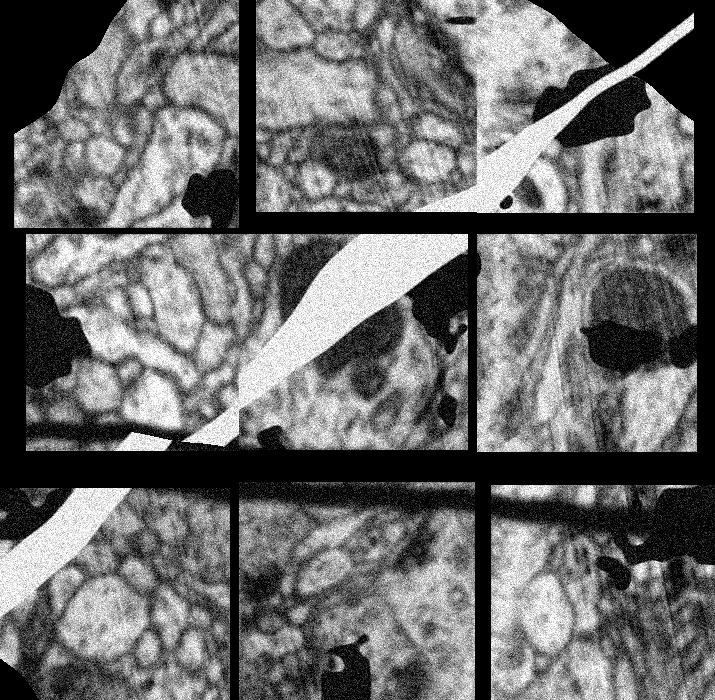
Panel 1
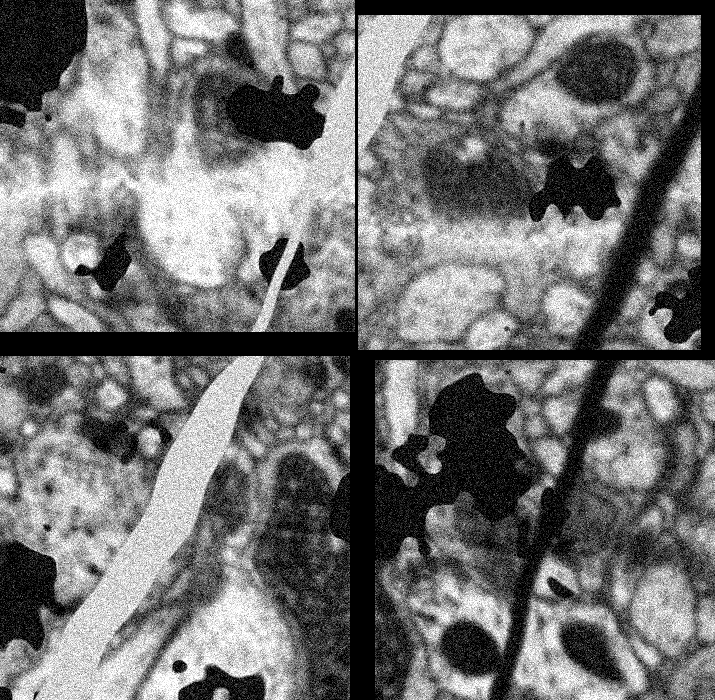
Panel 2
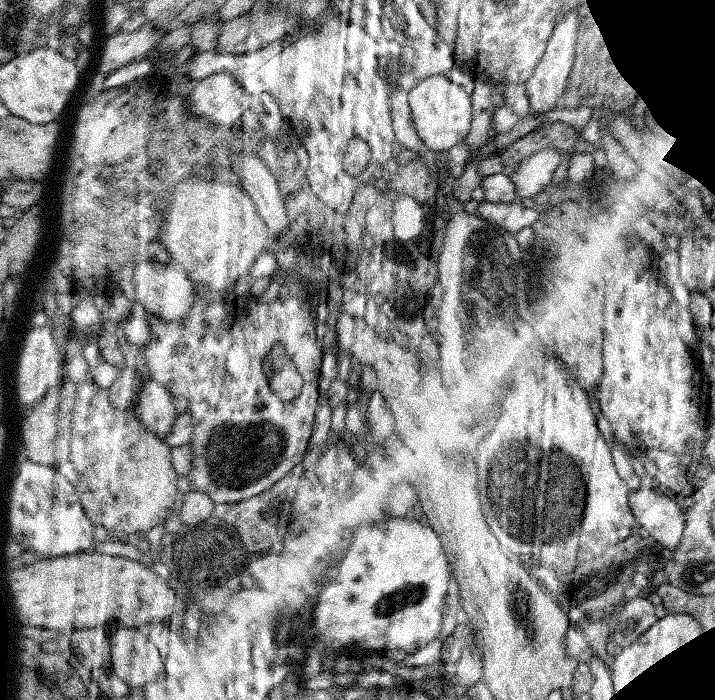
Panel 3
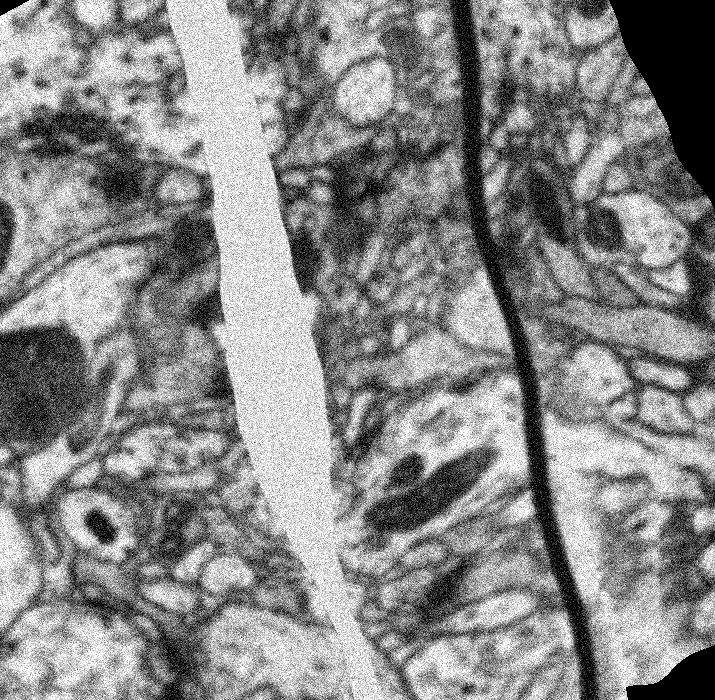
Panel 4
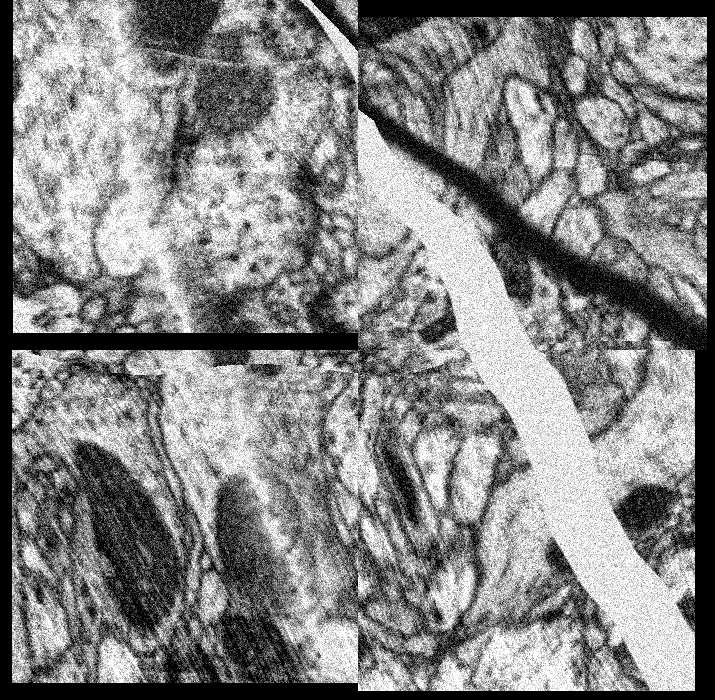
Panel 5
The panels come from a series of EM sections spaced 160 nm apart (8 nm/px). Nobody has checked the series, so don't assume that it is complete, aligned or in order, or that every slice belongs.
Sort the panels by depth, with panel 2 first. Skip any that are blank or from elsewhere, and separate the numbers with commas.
2, 3, 1, 4, 5

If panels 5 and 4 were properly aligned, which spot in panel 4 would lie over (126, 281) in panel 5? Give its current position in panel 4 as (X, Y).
(319, 117)

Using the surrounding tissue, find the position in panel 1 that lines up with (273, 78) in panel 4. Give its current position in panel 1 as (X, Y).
(634, 614)

